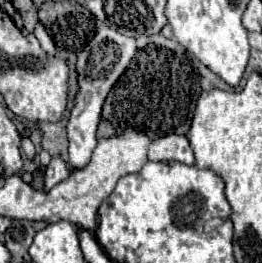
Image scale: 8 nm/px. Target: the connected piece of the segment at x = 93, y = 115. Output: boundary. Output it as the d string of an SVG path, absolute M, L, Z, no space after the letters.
M108 25L98 27L94 39L84 47L84 51L78 55L76 71L78 71L78 83L80 93L76 97L76 107L71 110L66 128L68 137L68 167L70 171L82 169L90 163L90 155L96 147L96 127L100 123L100 113L106 95L110 93L112 85L118 81L118 77L126 71L132 57L136 53L136 43L132 37L120 35L118 31L110 29Z

